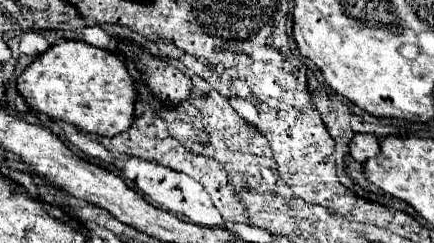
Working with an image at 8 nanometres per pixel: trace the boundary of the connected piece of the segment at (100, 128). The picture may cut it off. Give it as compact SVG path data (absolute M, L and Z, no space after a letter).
M84 41L52 45L34 59L16 81L28 107L52 119L66 121L86 133L112 137L130 129L136 121L134 107L140 97L138 81L130 75L130 63L118 51L92 47Z

